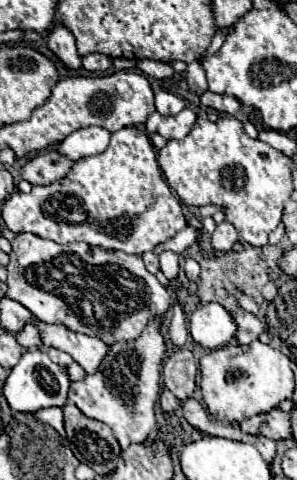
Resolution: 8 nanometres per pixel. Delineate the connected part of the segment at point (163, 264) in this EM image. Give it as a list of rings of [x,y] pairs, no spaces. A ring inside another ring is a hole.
[[[164,251],[159,255],[160,270],[170,280],[179,273],[179,257],[172,251]]]

